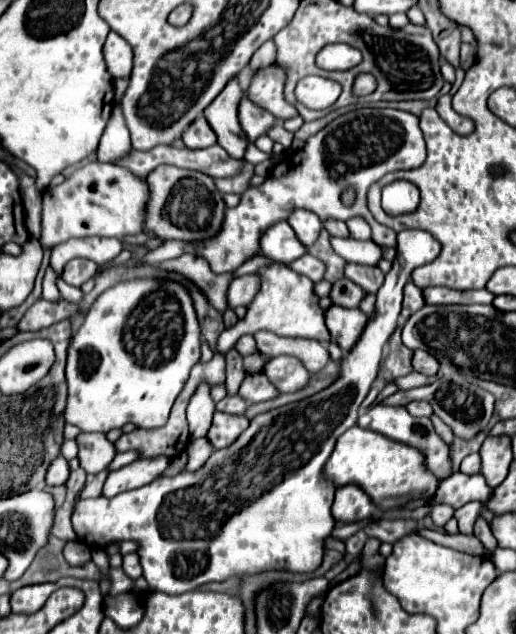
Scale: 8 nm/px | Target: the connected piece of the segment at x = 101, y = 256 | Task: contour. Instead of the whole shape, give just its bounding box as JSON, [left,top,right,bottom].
[50,238,120,274]

